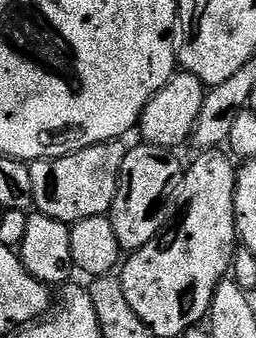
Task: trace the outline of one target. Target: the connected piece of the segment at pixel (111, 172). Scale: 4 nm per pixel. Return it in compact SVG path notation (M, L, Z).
M119 139L69 153L67 157L29 162L34 209L69 226L84 219L107 216L113 207L127 150L127 142Z

